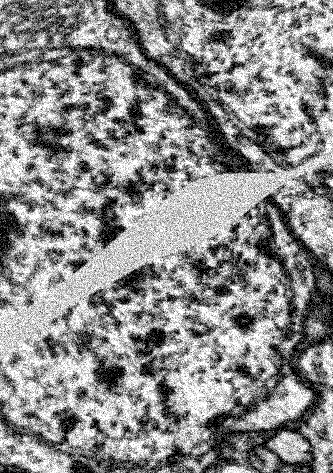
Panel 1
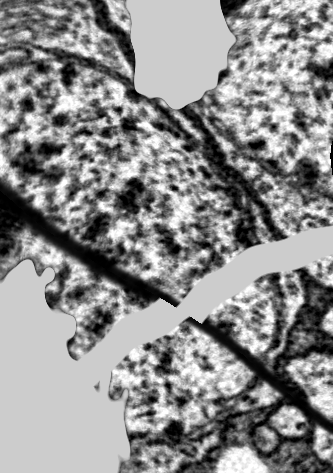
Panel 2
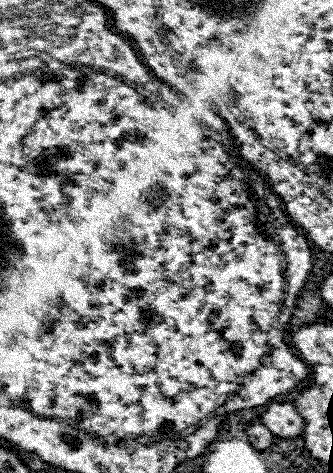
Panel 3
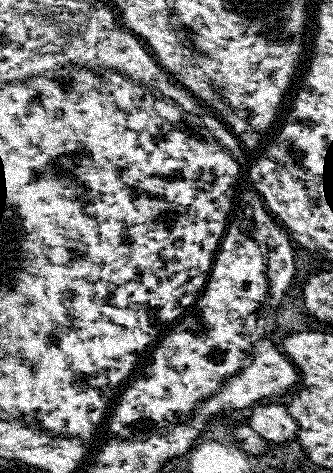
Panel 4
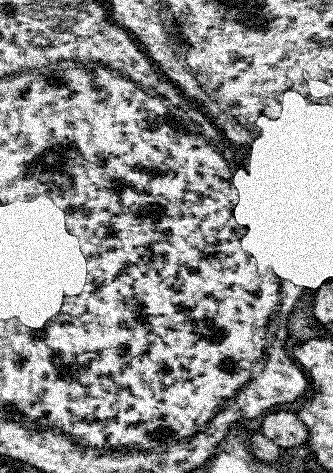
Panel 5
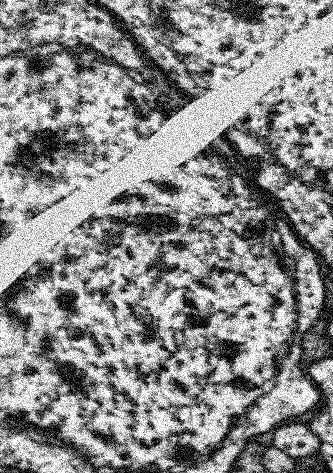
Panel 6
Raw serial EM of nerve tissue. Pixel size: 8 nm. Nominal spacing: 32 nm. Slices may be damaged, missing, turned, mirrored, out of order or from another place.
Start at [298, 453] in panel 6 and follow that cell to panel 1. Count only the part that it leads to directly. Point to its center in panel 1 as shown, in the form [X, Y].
[290, 447]

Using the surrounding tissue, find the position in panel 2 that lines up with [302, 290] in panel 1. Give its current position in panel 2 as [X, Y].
[292, 305]

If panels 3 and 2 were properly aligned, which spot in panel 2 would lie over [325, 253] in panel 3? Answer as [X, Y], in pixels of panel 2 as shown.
[320, 288]

